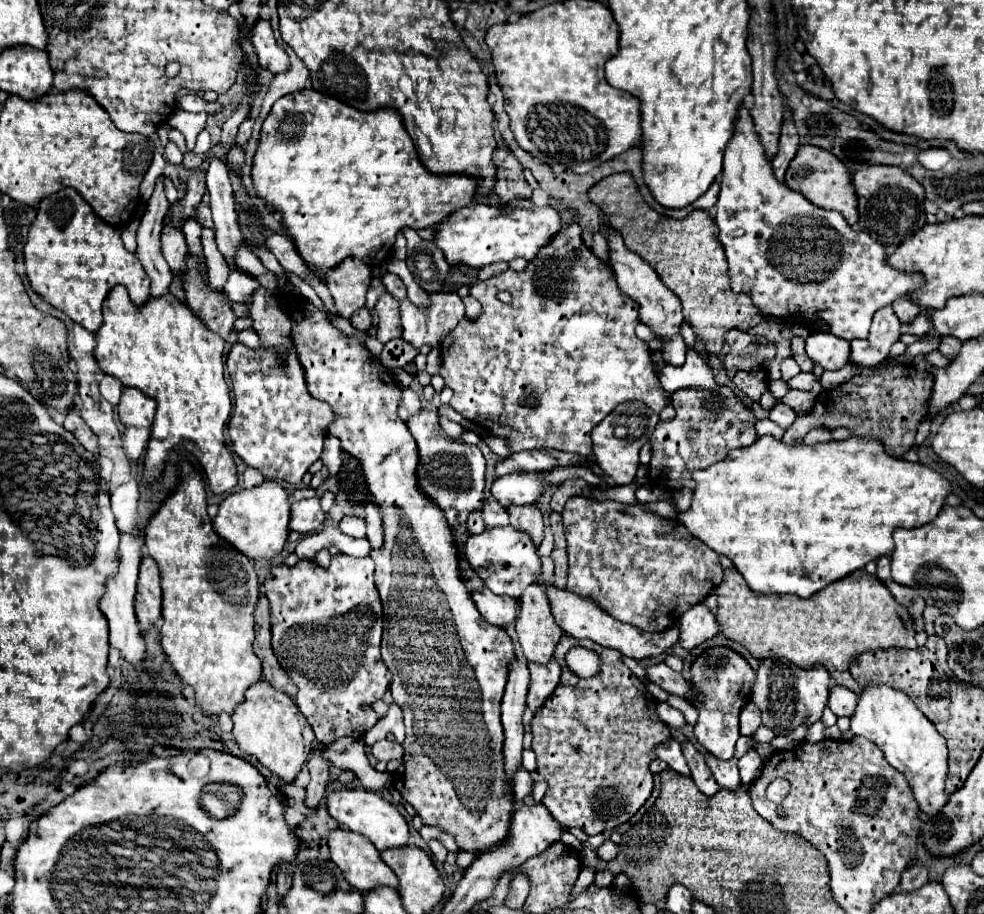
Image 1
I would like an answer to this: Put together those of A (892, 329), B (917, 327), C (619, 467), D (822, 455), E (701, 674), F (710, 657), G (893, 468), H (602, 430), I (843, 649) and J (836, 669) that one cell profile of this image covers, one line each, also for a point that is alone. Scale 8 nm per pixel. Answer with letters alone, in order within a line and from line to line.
A
B
C H
D G
E F
I J

